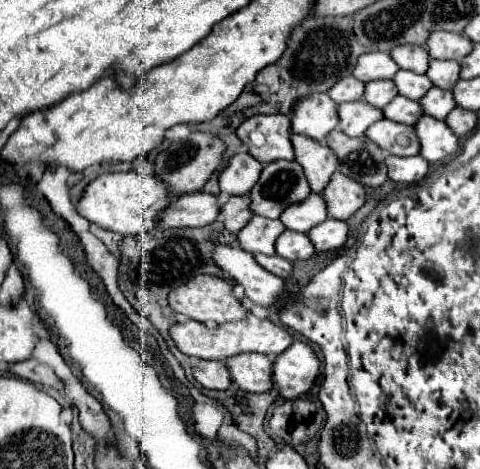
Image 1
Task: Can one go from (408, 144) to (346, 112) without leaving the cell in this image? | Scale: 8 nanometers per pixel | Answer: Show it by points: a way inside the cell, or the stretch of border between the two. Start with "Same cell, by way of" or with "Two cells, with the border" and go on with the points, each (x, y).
Two cells, with the border (364, 135), (365, 130), (367, 130), (369, 126), (372, 126), (373, 124), (375, 124), (375, 122), (382, 120), (384, 117)

